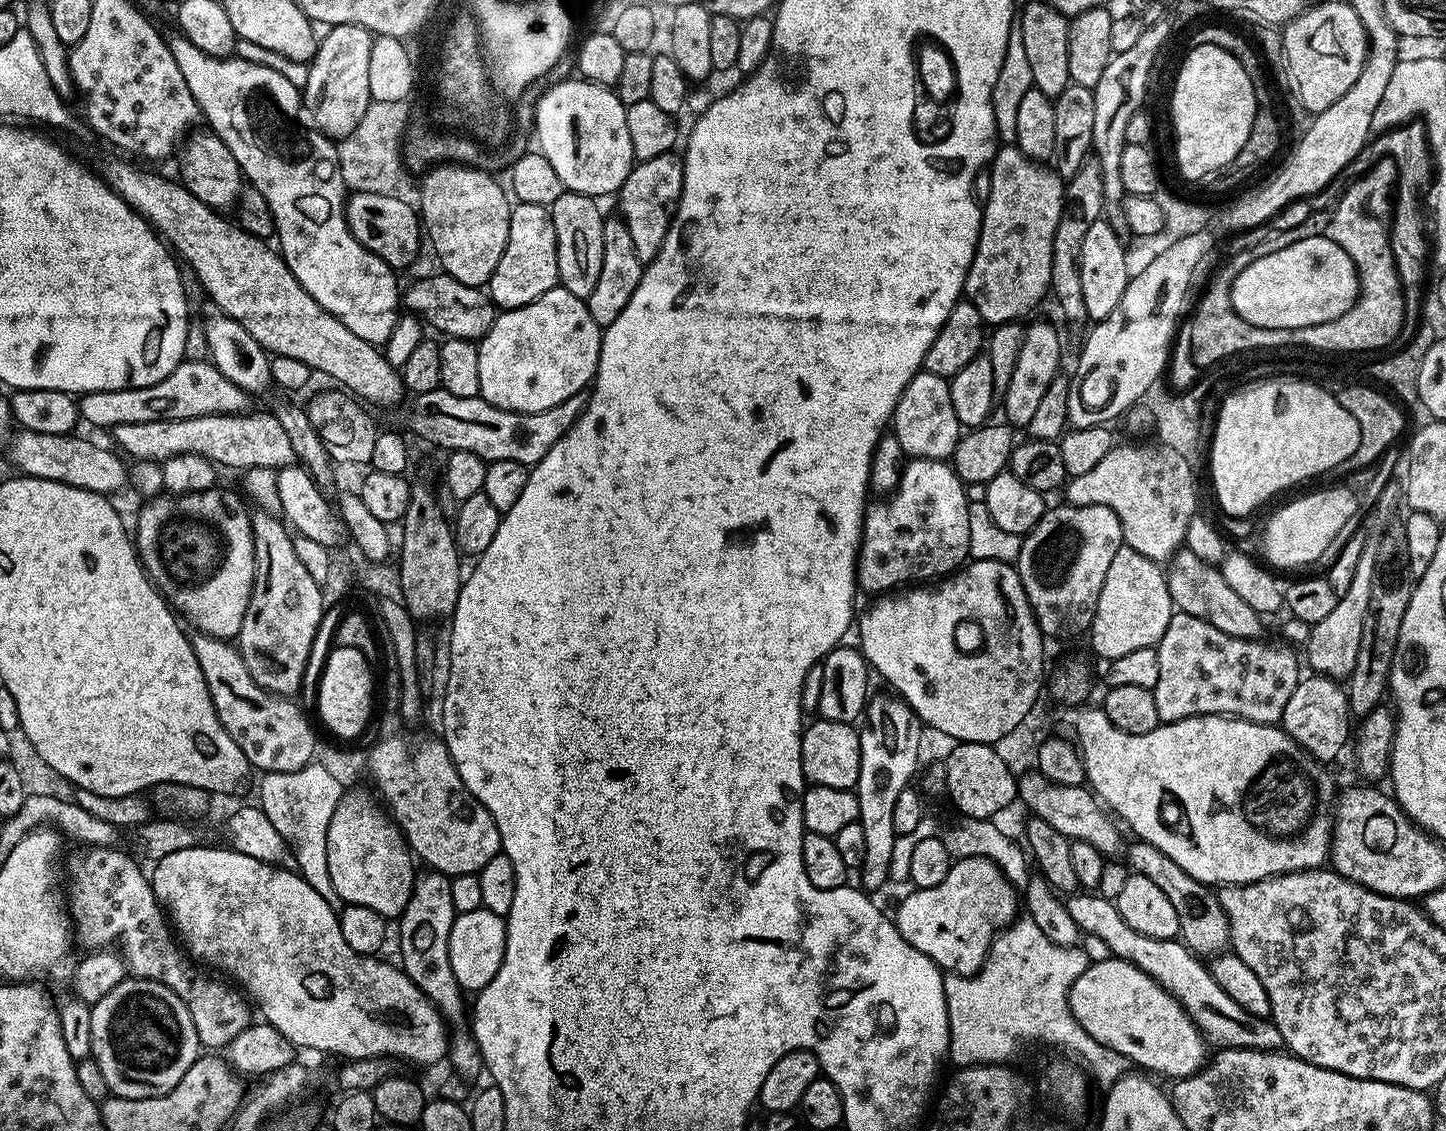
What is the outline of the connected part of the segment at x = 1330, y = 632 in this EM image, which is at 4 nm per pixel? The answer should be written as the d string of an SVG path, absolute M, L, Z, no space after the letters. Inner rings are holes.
M1365 543L1362 559L1358 562L1358 571L1346 594L1342 594L1322 622L1311 625L1308 636L1308 664L1313 673L1323 674L1333 682L1347 681L1354 670L1354 662L1358 662L1358 642L1362 642L1362 622L1366 622L1366 606L1370 606L1370 578L1374 578L1377 545Z

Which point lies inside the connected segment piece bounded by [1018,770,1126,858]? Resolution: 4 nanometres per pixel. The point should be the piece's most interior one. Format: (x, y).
(1074, 811)

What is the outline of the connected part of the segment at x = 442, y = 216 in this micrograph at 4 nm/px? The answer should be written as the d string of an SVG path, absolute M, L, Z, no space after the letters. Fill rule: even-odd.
M442 163L429 168L419 181L418 212L427 237L429 234L432 238L431 251L447 275L471 288L487 285L494 266L498 266L498 258L502 258L502 250L506 250L506 238L510 234L513 205L508 204L510 196L505 185L503 188L496 179L493 173L482 169Z

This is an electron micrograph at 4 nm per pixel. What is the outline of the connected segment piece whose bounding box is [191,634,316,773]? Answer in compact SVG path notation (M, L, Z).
M203 634L193 635L191 641L214 702L214 710L230 738L238 742L238 750L246 754L249 765L265 773L293 772L313 763L316 736L312 733L311 722L295 704L297 701L273 695L256 685L235 643Z

